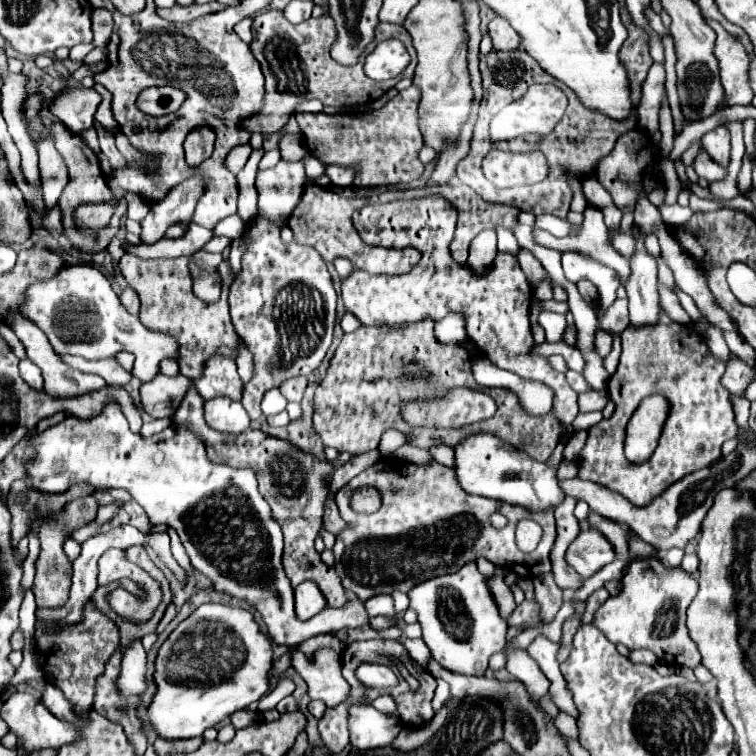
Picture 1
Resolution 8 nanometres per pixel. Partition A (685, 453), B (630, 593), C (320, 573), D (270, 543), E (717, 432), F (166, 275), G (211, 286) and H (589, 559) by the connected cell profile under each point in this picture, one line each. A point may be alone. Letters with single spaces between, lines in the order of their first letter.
A E
B
C
D
F
G
H

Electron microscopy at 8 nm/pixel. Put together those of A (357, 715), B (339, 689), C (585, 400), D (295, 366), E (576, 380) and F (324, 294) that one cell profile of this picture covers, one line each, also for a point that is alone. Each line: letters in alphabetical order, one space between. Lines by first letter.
A
B
C
D F
E

